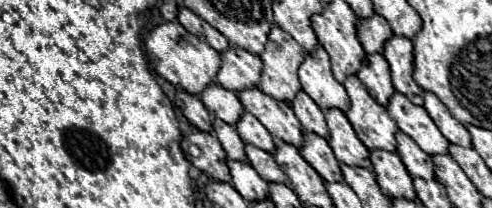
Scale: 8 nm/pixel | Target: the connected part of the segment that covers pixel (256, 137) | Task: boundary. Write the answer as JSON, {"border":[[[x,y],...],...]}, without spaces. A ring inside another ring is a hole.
{"border":[[[245,113],[241,117],[241,121],[237,123],[237,131],[245,143],[255,145],[267,153],[275,153],[275,143],[271,133],[251,113]]]}

